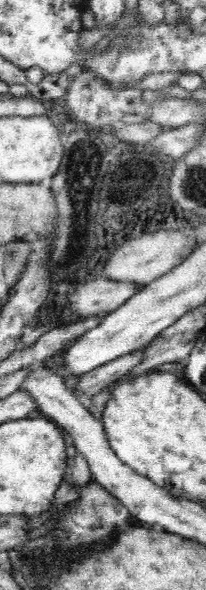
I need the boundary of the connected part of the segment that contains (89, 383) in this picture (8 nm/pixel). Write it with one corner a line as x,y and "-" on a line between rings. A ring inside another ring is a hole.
149,344
81,375
79,383
74,388
81,403
88,404
92,396
104,390
112,382
120,380
122,376
126,376
135,366
138,366
144,360
148,347

